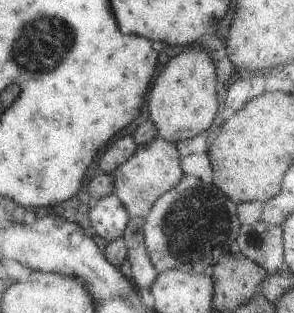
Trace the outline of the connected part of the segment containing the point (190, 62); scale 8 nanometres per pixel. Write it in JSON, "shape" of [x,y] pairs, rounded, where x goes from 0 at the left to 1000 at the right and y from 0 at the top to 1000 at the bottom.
{"shape":[[[636,153],[616,173],[575,185],[575,198],[507,275],[493,351],[514,390],[493,383],[452,415],[446,441],[463,466],[500,460],[527,438],[595,457],[718,419],[724,377],[738,364],[735,294],[745,265],[731,252],[731,214],[697,160],[677,166],[667,153]]]}

